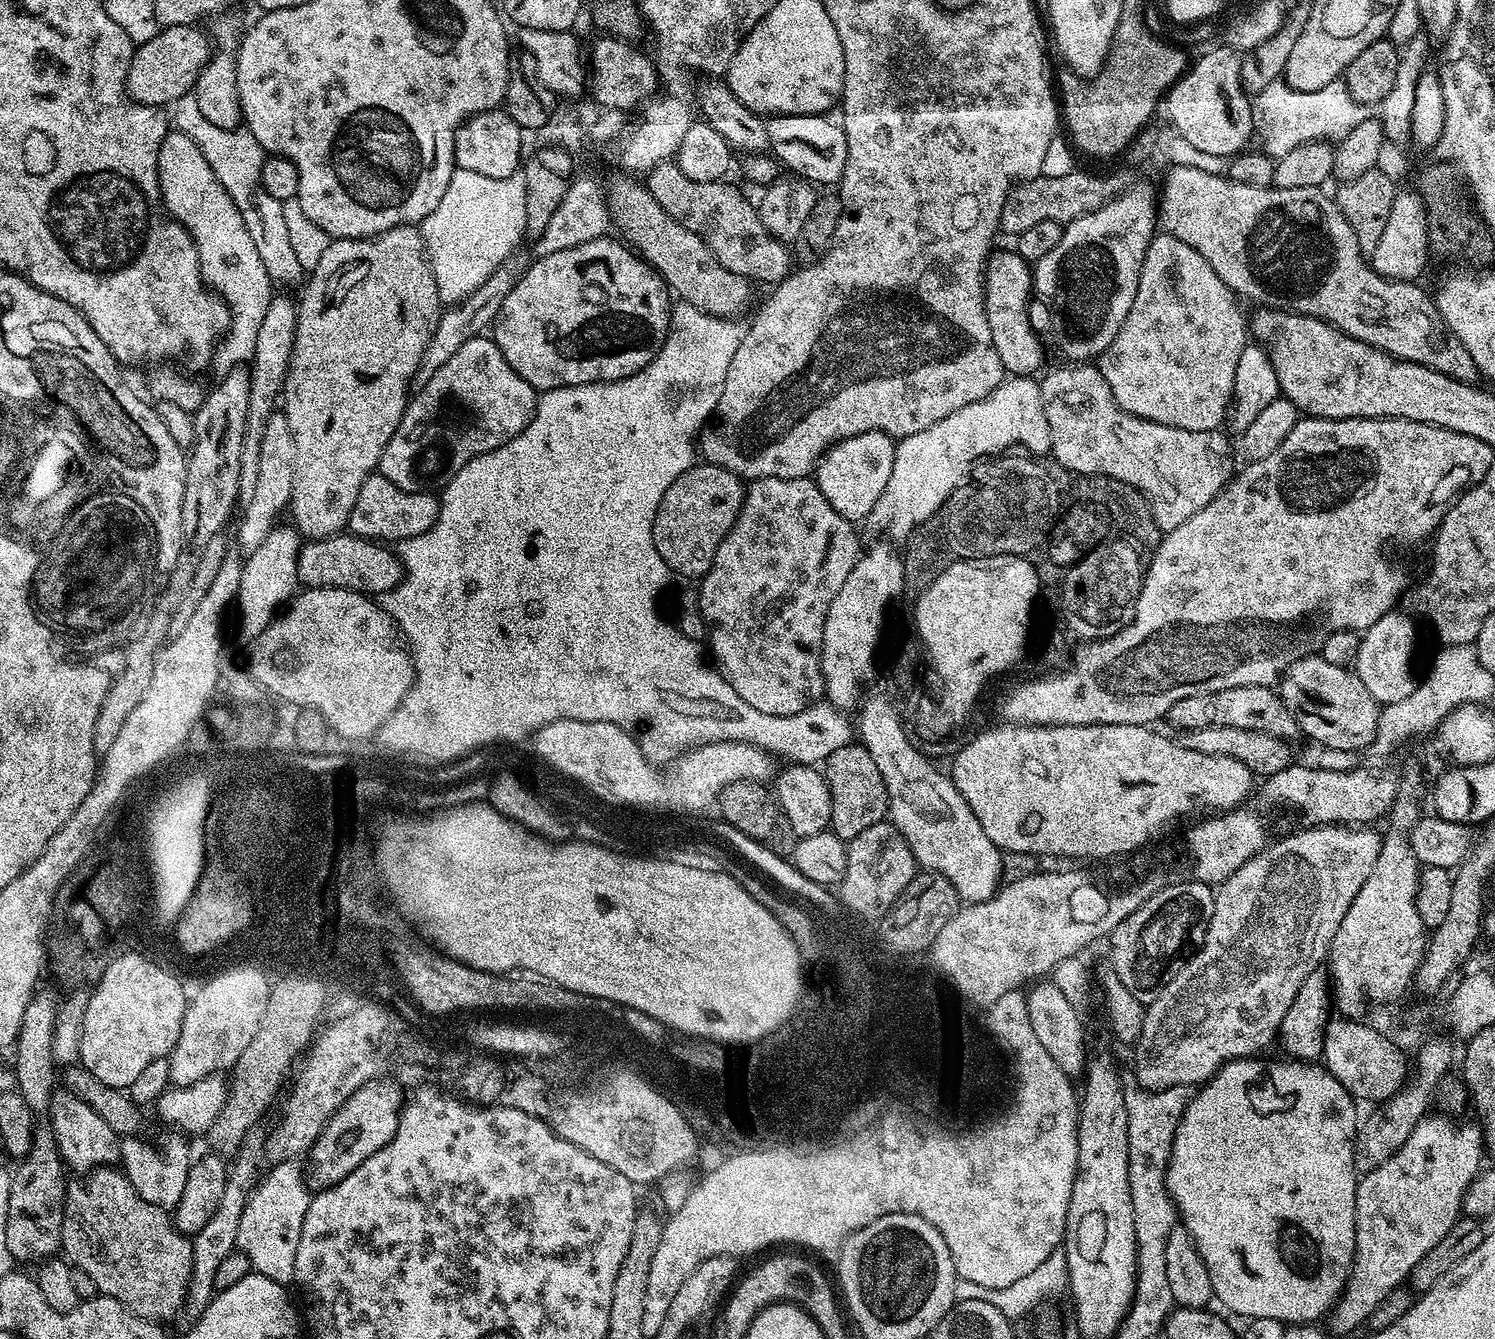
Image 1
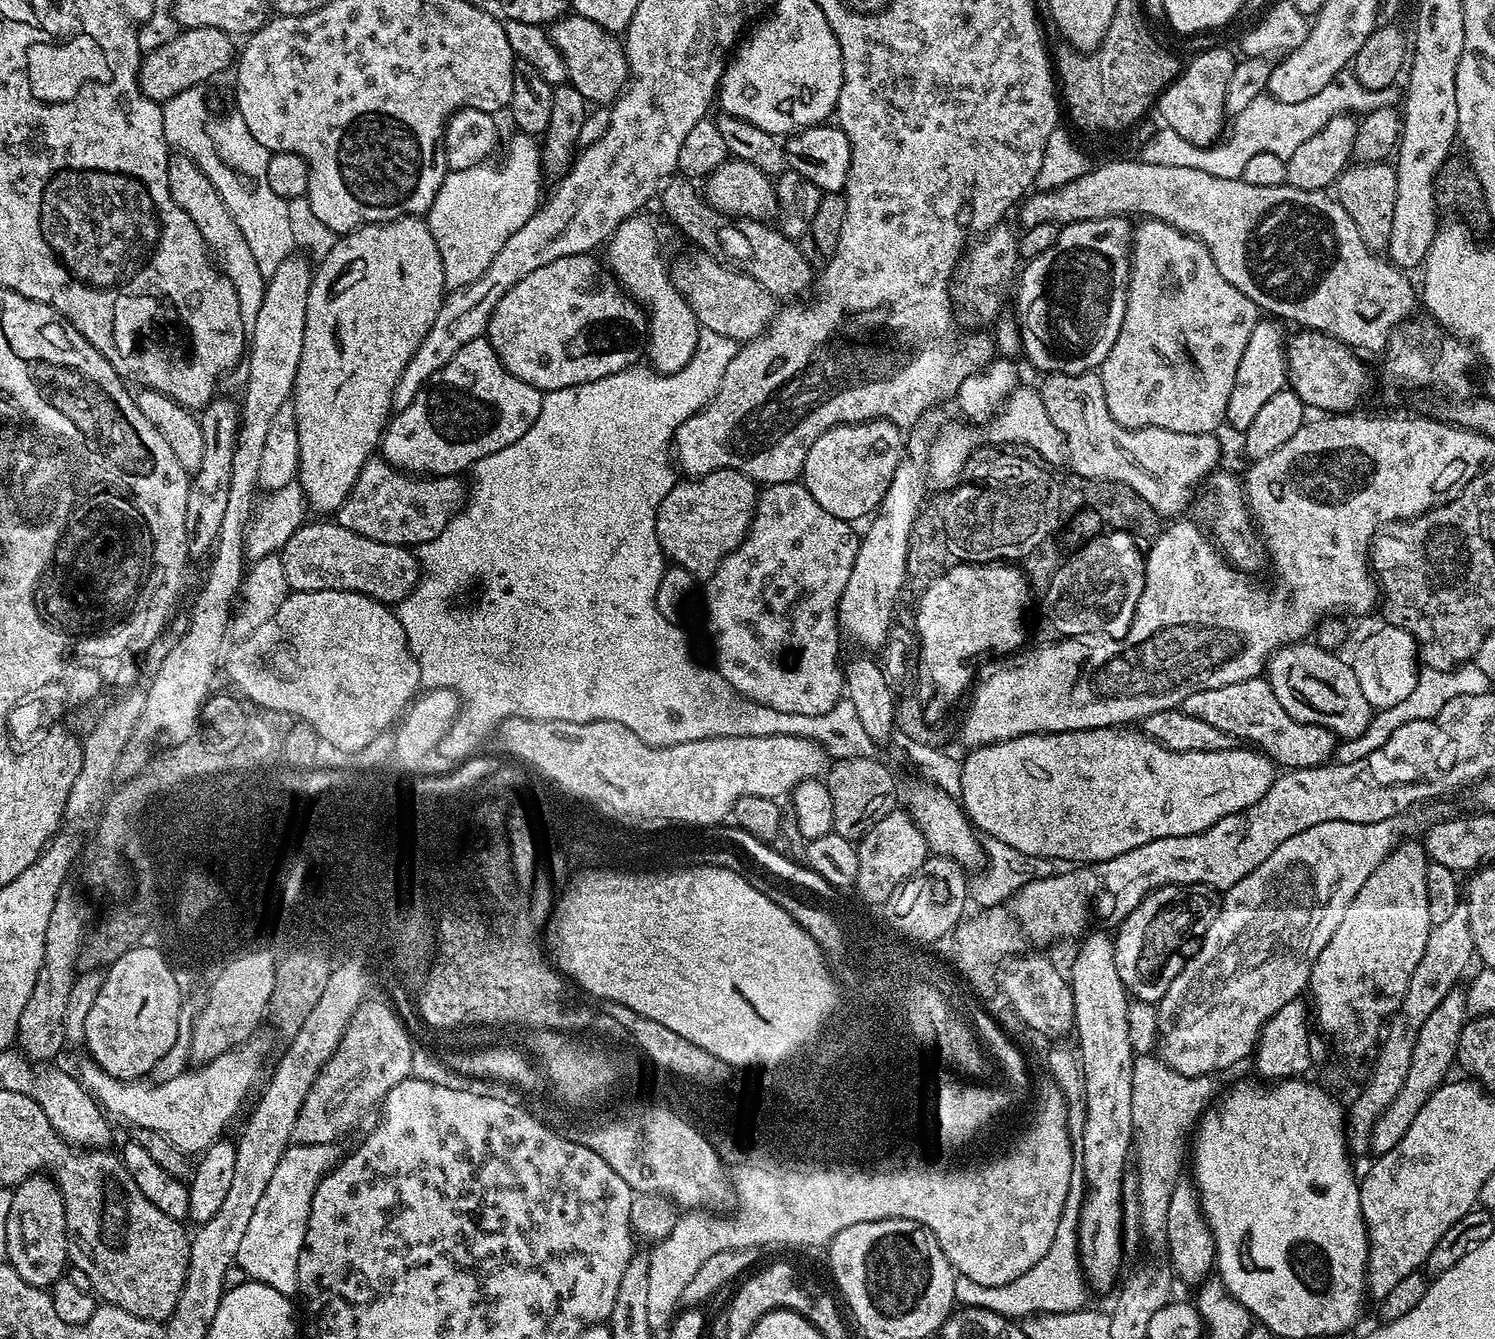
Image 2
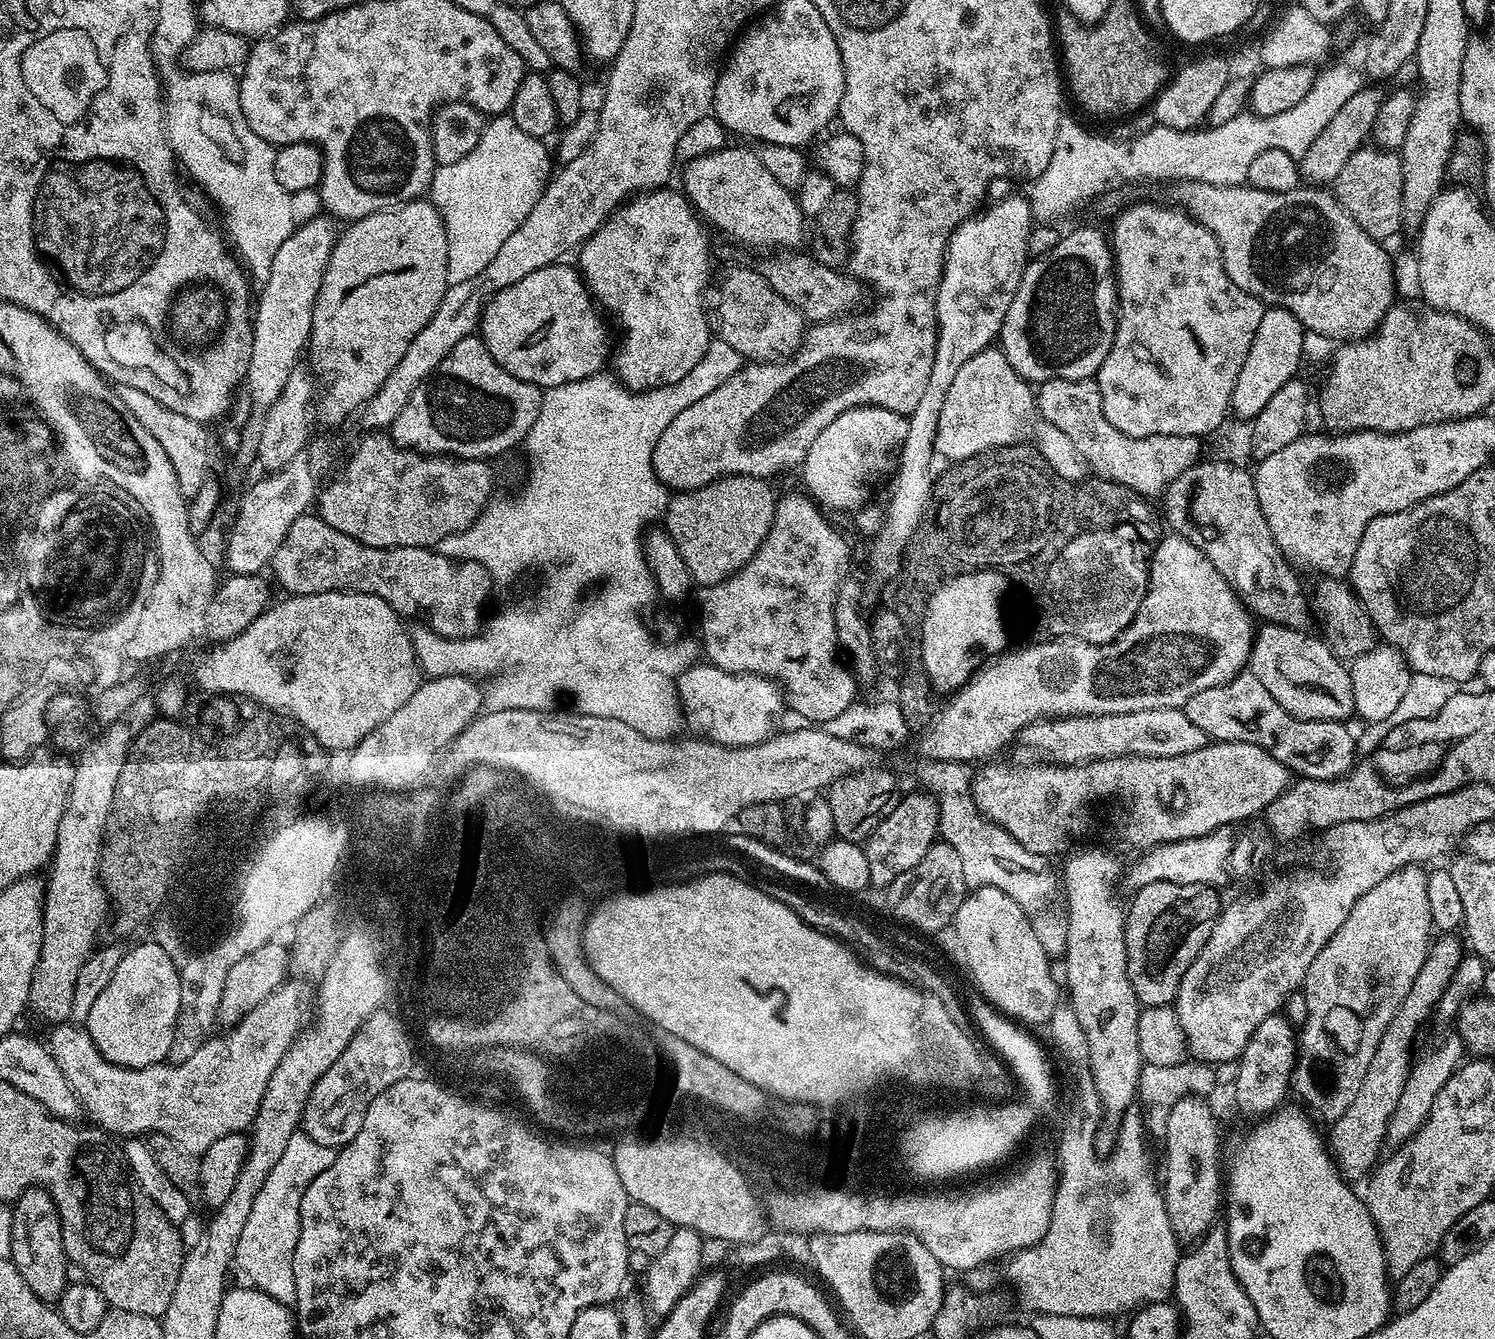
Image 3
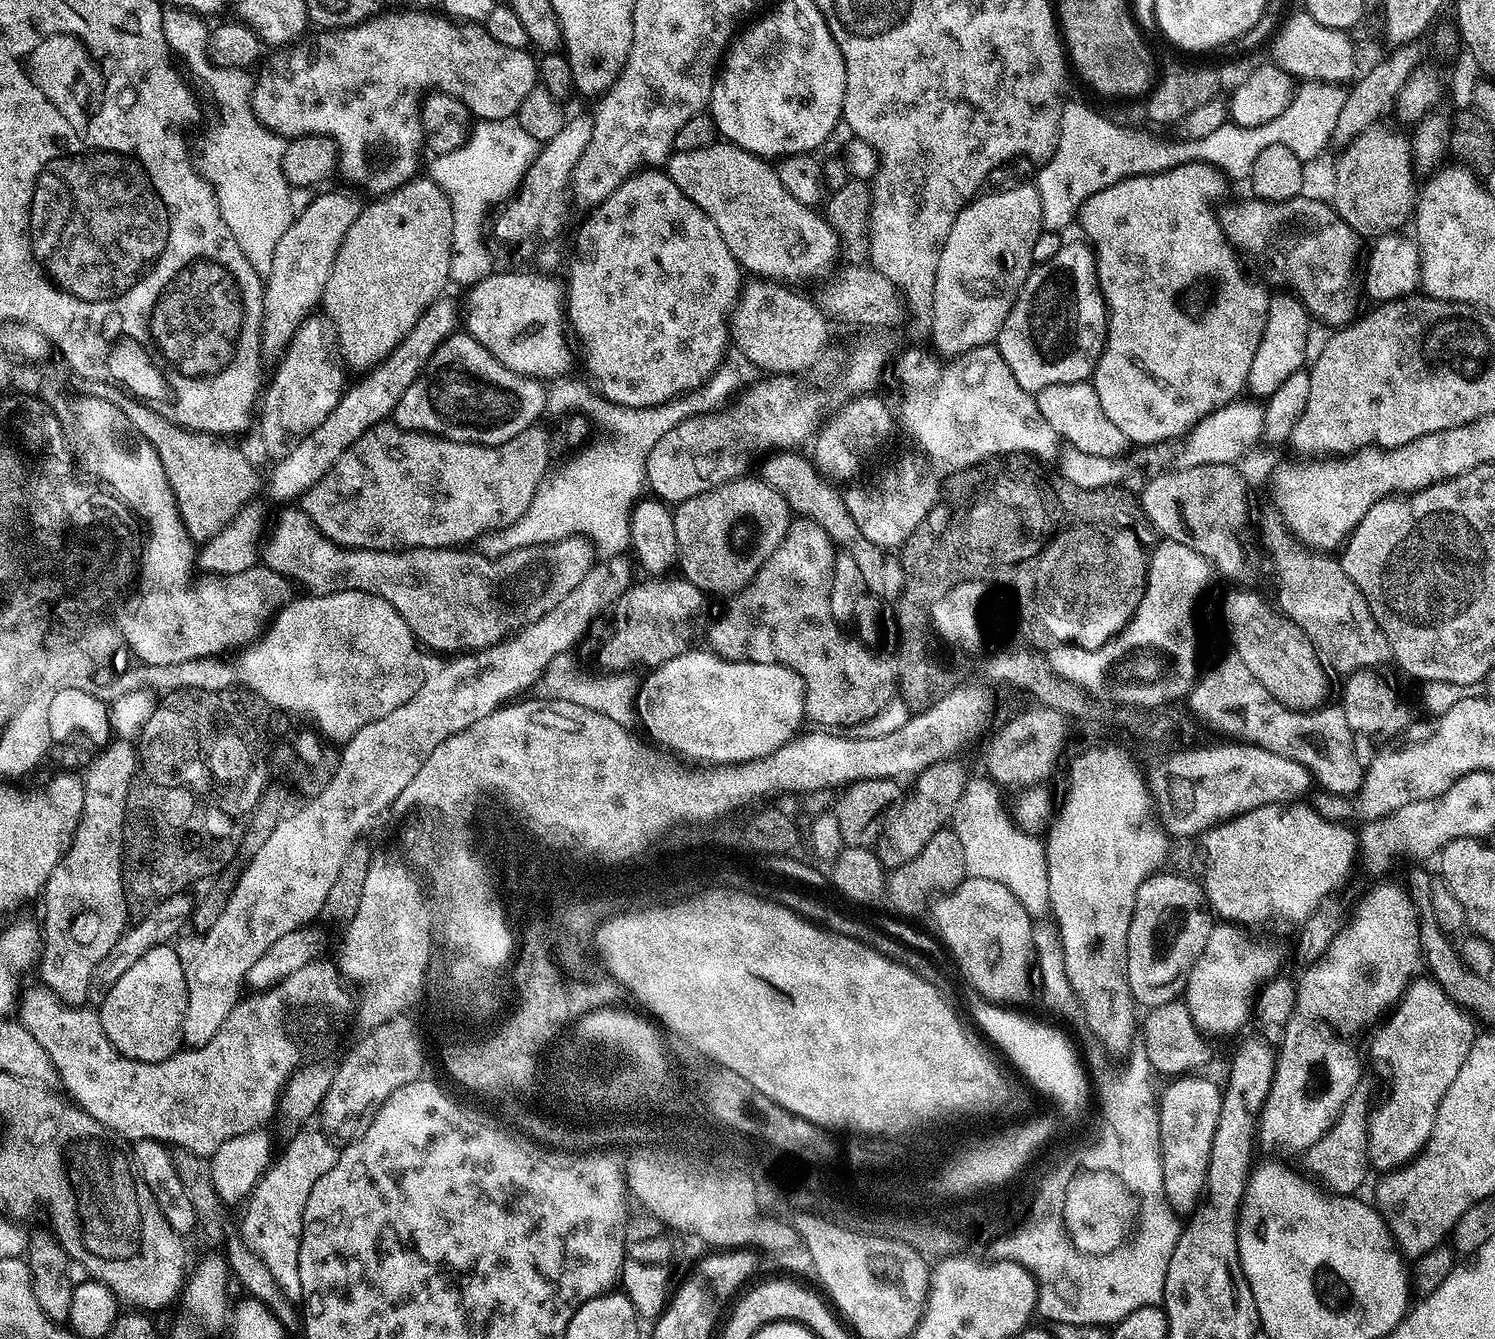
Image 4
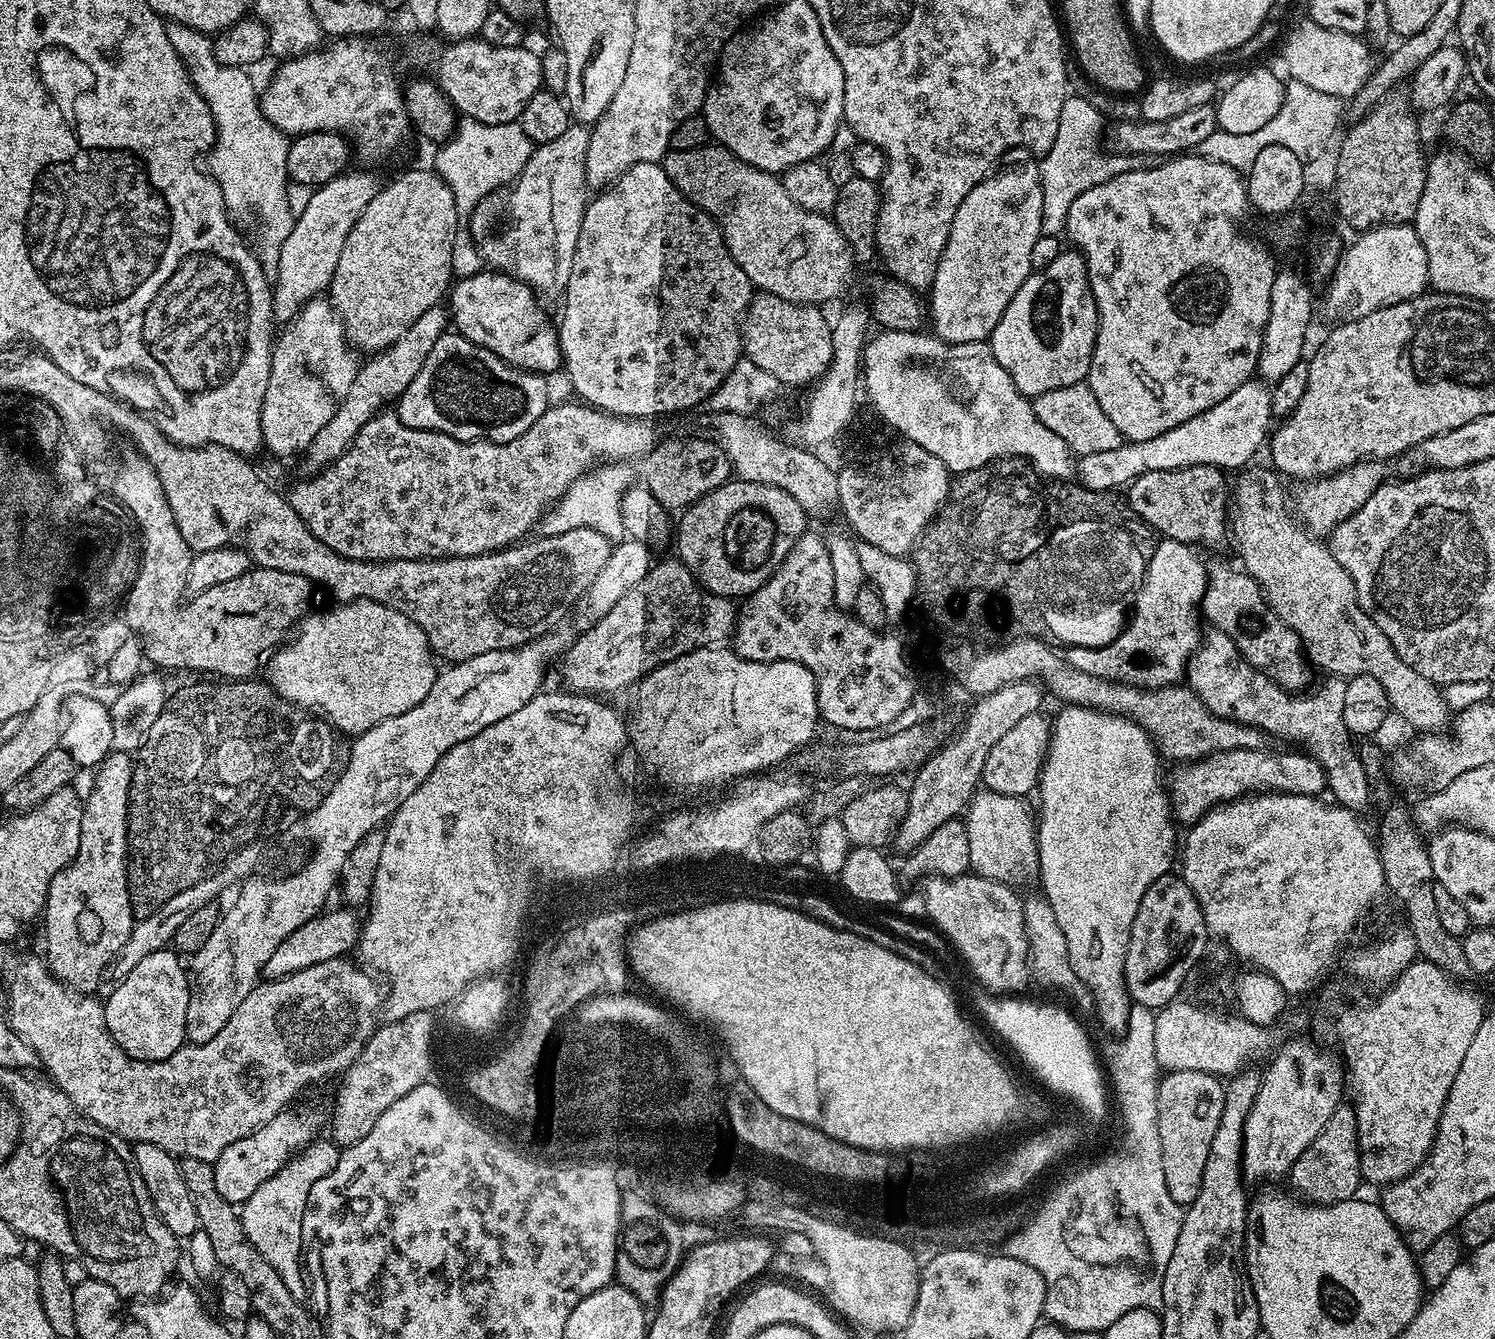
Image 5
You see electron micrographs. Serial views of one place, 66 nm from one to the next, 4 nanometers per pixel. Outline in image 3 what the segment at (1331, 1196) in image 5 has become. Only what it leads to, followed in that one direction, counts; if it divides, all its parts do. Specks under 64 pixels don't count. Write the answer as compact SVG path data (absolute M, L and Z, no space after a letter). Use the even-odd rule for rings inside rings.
M1444 934L1437 944L1435 941L1429 947L1426 962L1422 962L1422 970L1418 970L1418 978L1414 978L1414 986L1410 986L1410 994L1406 994L1402 1006L1398 1006L1390 1026L1386 1026L1382 1034L1382 1042L1378 1042L1378 1050L1374 1050L1374 1058L1370 1058L1370 1066L1362 1077L1362 1086L1354 1102L1350 1102L1342 1118L1331 1121L1332 1133L1327 1133L1326 1140L1340 1175L1349 1181L1356 1182L1359 1176L1367 1177L1381 1159L1380 1147L1386 1144L1388 1123L1402 1098L1402 1090L1406 1088L1414 1063L1412 1043L1428 1015L1433 1015L1442 994L1446 994L1446 986L1450 986L1450 978L1454 978L1454 970L1458 970L1458 962L1466 955L1465 945L1460 945L1456 938Z

